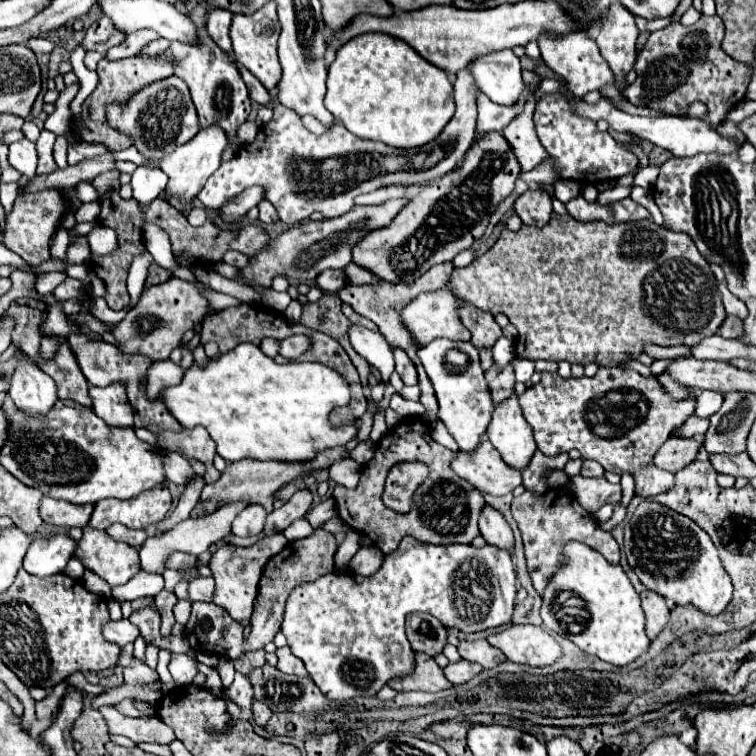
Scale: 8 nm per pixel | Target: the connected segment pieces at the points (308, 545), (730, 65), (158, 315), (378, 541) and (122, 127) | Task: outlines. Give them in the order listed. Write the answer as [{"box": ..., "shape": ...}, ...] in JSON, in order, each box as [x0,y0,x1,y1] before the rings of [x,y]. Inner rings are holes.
[{"box":[245,528,337,650],"shape":[[[323,528],[315,530],[311,536],[295,540],[295,544],[287,544],[277,556],[273,556],[259,580],[259,594],[255,598],[255,608],[253,608],[253,630],[245,638],[245,644],[251,650],[263,648],[267,642],[273,640],[273,636],[279,632],[283,612],[285,612],[285,602],[293,586],[303,584],[303,582],[313,582],[319,576],[333,572],[333,554],[337,550],[333,534],[325,532]]]},{"box":[623,14,753,126],"shape":[[[717,14],[701,16],[693,26],[673,22],[663,30],[651,32],[635,62],[637,78],[633,84],[625,86],[623,96],[637,106],[663,110],[671,116],[683,114],[693,100],[701,100],[709,106],[705,120],[711,126],[717,126],[725,114],[745,98],[745,90],[753,74],[751,66],[723,52],[723,34],[725,24]]]},{"box":[111,278,213,362],"shape":[[[171,278],[159,286],[145,288],[139,302],[127,312],[127,316],[119,324],[111,328],[111,334],[115,336],[115,346],[125,356],[141,354],[153,362],[167,360],[171,350],[181,344],[183,334],[211,312],[213,310],[209,308],[209,302],[201,296],[195,284],[189,284],[181,278]]]},{"box":[333,416,485,554],"shape":[[[419,416],[405,418],[393,430],[387,430],[387,434],[377,442],[375,456],[371,462],[363,466],[357,488],[345,488],[341,484],[335,486],[333,498],[337,504],[337,514],[353,530],[371,538],[373,544],[383,554],[393,552],[405,534],[411,534],[419,542],[427,542],[427,544],[443,544],[443,546],[457,544],[457,542],[471,544],[471,540],[479,534],[477,518],[485,500],[483,500],[483,492],[475,490],[469,482],[461,480],[459,476],[455,476],[455,472],[451,472],[449,468],[451,456],[455,454],[431,438],[429,424],[423,418]],[[397,462],[421,462],[429,468],[429,476],[415,490],[413,506],[407,514],[387,508],[381,500],[385,476],[389,468]]]},{"box":[107,76,199,162],"shape":[[[177,76],[157,80],[133,92],[125,102],[107,104],[107,124],[133,138],[133,146],[151,162],[171,154],[177,146],[189,142],[199,132],[199,118],[189,96],[189,88]]]}]

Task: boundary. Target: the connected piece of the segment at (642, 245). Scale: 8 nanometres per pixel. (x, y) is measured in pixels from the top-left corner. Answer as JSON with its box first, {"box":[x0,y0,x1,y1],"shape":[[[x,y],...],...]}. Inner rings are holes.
{"box":[447,214,725,366],"shape":[[[553,214],[551,220],[543,228],[535,226],[521,226],[521,230],[511,232],[505,228],[495,242],[493,248],[489,248],[481,258],[471,262],[465,268],[455,268],[447,280],[447,290],[451,290],[459,300],[467,300],[475,304],[477,308],[485,312],[503,312],[511,324],[519,330],[519,338],[515,340],[516,357],[529,358],[529,360],[569,360],[587,364],[587,362],[597,362],[599,366],[621,366],[629,356],[639,356],[641,348],[645,342],[653,342],[659,346],[677,346],[677,344],[697,344],[699,340],[717,334],[721,322],[725,320],[725,308],[721,304],[721,294],[717,290],[717,280],[709,268],[709,262],[699,254],[695,242],[687,234],[679,234],[673,230],[665,228],[655,228],[653,220],[639,220],[639,222],[627,222],[627,224],[607,224],[603,220],[593,220],[593,222],[581,222],[575,220],[571,214]]]}

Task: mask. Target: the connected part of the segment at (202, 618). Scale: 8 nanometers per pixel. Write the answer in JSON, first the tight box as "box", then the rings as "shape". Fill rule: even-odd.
{"box":[185,602,243,660],"shape":[[[193,602],[185,634],[195,652],[231,660],[243,654],[243,624],[213,602]]]}

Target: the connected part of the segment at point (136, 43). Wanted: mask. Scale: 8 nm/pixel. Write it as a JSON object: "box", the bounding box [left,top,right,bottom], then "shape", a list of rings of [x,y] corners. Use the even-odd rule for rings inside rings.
{"box":[105,30,159,60],"shape":[[[151,30],[133,32],[133,34],[127,36],[119,46],[109,48],[105,56],[107,56],[107,60],[119,60],[119,58],[135,56],[135,54],[141,52],[141,48],[143,48],[147,42],[151,42],[151,40],[155,40],[155,38],[159,38],[159,34],[155,34],[155,32],[151,32]]]}

